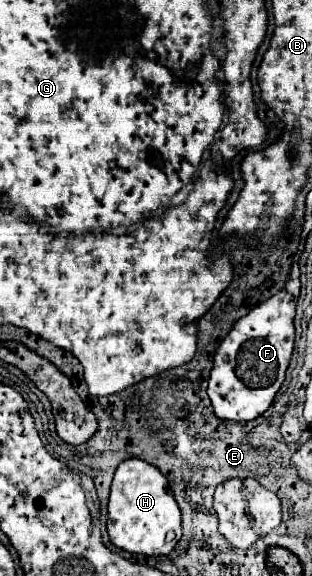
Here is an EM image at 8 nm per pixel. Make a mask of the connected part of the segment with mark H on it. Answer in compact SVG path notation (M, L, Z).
M140 458L124 460L114 474L108 504L108 536L110 542L126 552L144 556L170 554L174 542L166 542L166 532L174 532L180 540L180 508L168 486L168 478Z

